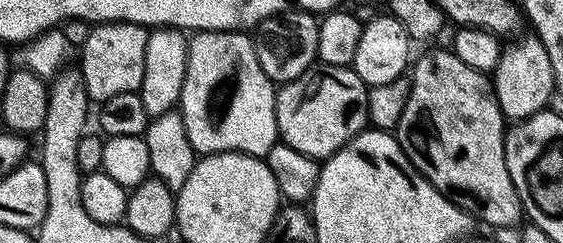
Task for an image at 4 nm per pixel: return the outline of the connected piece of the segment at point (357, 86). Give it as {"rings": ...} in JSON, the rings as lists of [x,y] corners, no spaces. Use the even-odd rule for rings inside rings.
{"rings":[[[313,64],[302,76],[277,89],[276,133],[279,141],[311,158],[329,158],[369,125],[368,92],[369,87],[353,69]]]}

